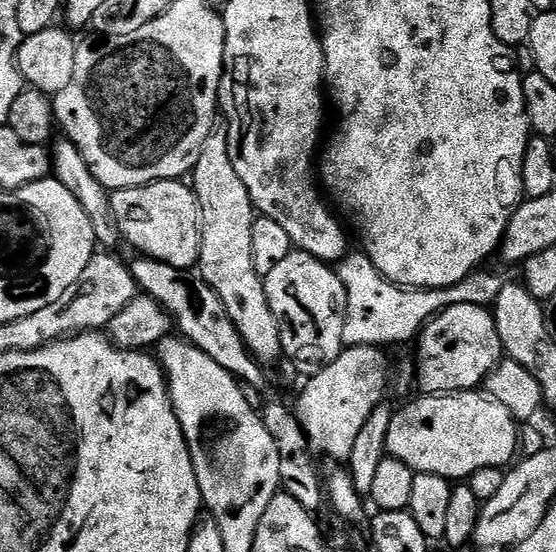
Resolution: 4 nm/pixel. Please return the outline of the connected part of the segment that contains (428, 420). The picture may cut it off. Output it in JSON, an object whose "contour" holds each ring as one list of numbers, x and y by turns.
{"contour":[[482,391,418,395,415,401,395,412,386,440,389,456,415,473,440,475,451,483,468,479,481,469,509,466,515,460,514,452,517,454,519,449,519,422,514,420,508,407,496,403,496,399]]}

